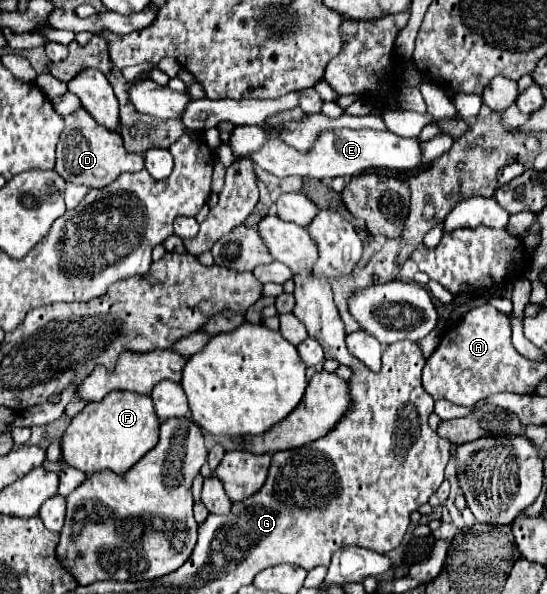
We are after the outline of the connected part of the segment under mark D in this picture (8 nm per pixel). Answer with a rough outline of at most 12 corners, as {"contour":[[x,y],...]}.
{"contour":[[85,108],[65,116],[57,174],[103,188],[143,156]]}

